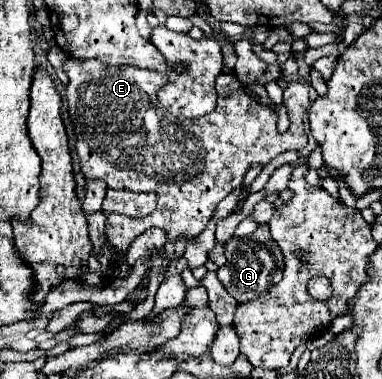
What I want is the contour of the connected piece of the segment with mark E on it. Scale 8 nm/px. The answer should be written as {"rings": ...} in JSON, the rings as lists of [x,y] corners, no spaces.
{"rings":[[[68,58],[64,62],[64,72],[70,82],[66,86],[68,114],[76,132],[76,154],[80,158],[80,172],[86,180],[102,180],[112,190],[134,190],[134,192],[156,192],[158,206],[156,212],[145,218],[130,220],[123,214],[110,213],[106,216],[106,240],[110,246],[126,252],[132,240],[144,234],[148,228],[162,228],[166,232],[168,242],[188,240],[198,236],[208,220],[212,218],[216,204],[224,200],[232,190],[240,188],[244,182],[244,174],[250,166],[260,164],[266,166],[272,158],[286,150],[302,150],[306,146],[306,134],[302,126],[302,118],[310,108],[308,86],[300,82],[292,82],[284,90],[284,104],[290,116],[290,128],[284,134],[278,134],[276,122],[278,114],[270,108],[258,104],[238,78],[232,72],[222,72],[216,78],[218,104],[216,108],[198,118],[198,120],[178,120],[170,116],[156,98],[156,90],[166,84],[166,78],[156,70],[134,68],[134,66],[108,66],[98,60],[78,60]]]}

